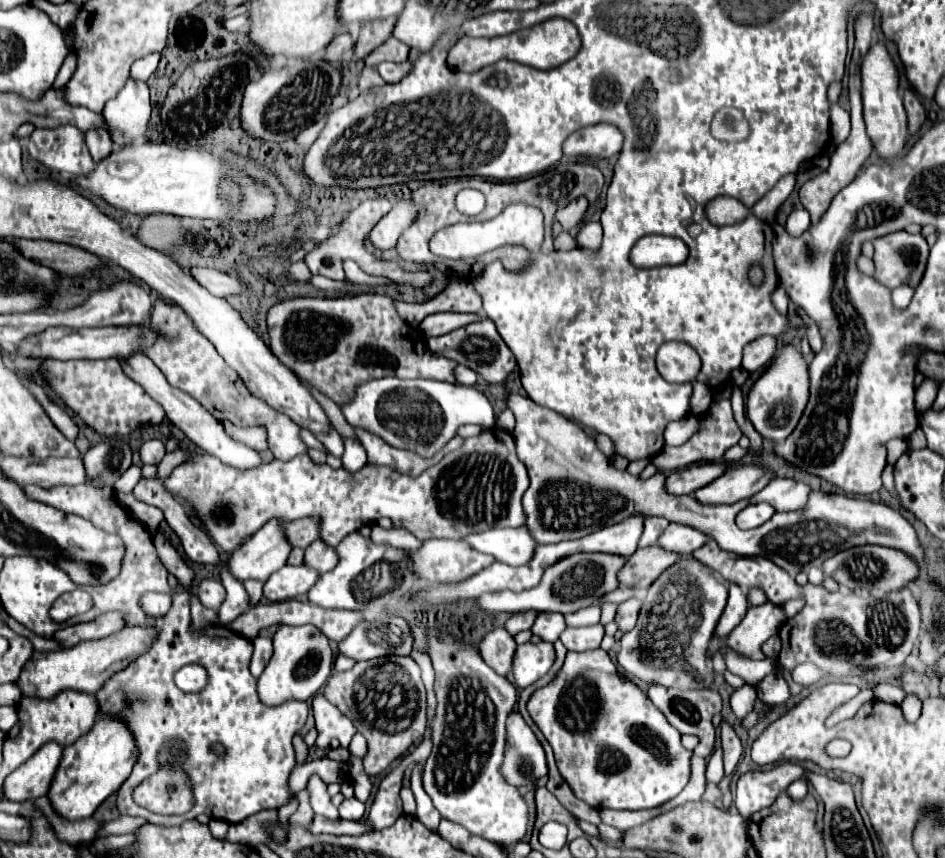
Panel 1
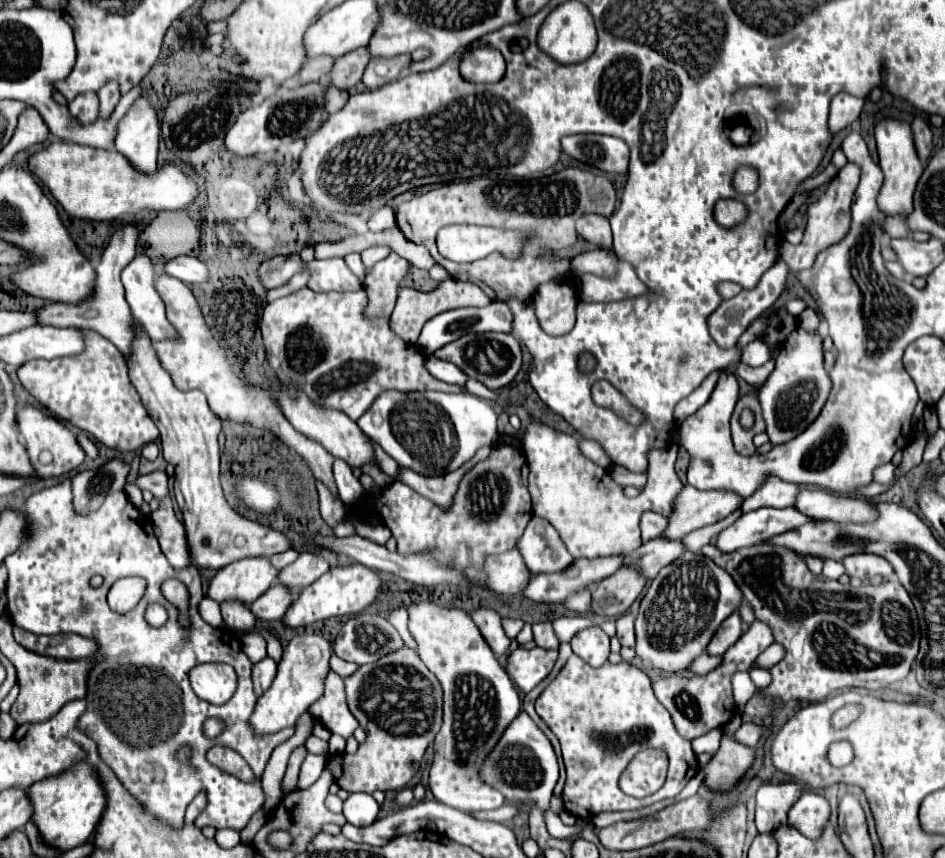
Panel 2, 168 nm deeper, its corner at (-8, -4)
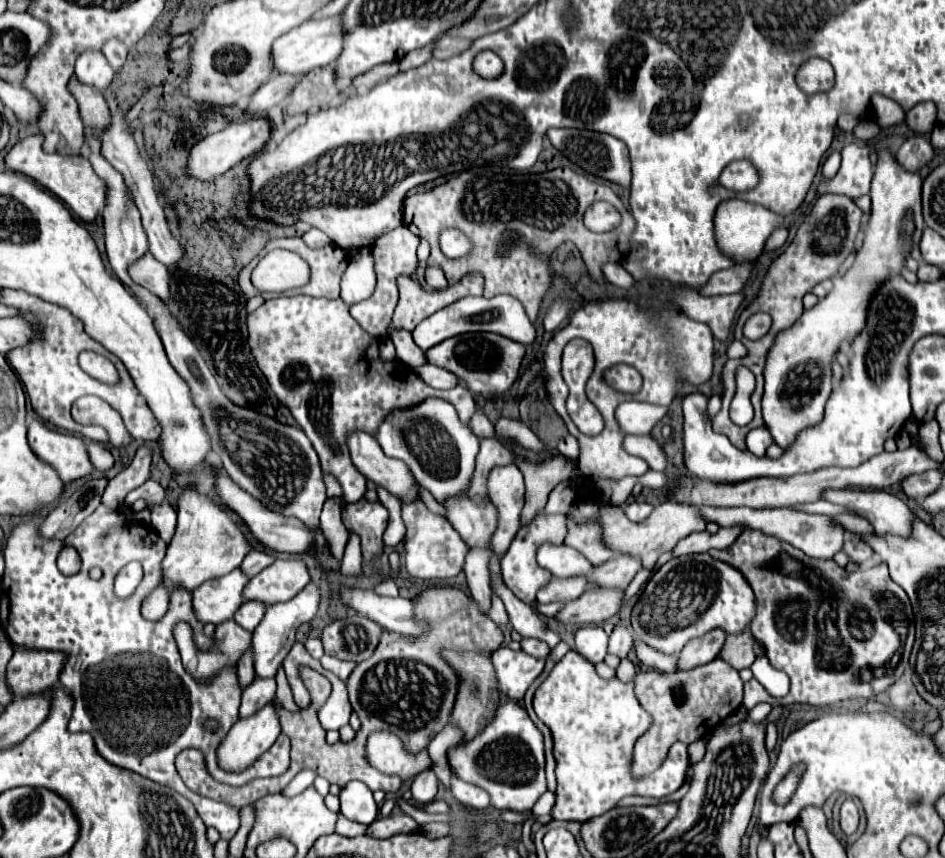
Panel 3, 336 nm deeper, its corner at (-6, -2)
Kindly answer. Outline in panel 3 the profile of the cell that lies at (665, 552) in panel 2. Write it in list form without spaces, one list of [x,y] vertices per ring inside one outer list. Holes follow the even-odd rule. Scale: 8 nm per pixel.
[[[619,554],[607,560],[605,564],[593,568],[593,574],[589,574],[587,580],[591,586],[623,590],[629,586],[629,582],[639,570],[641,570],[641,562],[637,562],[637,558],[625,558]]]

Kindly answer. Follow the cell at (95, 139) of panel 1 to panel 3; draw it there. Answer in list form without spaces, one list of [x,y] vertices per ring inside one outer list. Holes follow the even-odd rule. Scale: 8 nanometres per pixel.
[[[109,38],[105,44],[103,44],[103,52],[107,54],[109,58],[109,64],[113,66],[113,70],[119,70],[127,58],[127,46],[117,40],[117,38]]]

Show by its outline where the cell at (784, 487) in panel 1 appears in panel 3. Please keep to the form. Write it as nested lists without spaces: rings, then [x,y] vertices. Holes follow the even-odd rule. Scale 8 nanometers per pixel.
[[[829,490],[823,498],[833,504],[843,504],[859,516],[867,518],[877,534],[895,534],[907,538],[913,530],[915,514],[901,498],[885,490]]]

